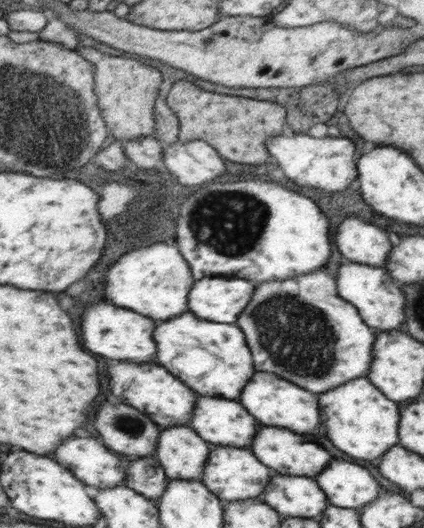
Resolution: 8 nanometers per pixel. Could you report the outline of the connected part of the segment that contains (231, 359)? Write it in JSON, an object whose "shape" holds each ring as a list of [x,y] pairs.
{"shape":[[[189,310],[178,318],[157,323],[154,338],[158,344],[157,363],[173,372],[198,395],[237,400],[257,372],[250,345],[236,323],[202,321]]]}

